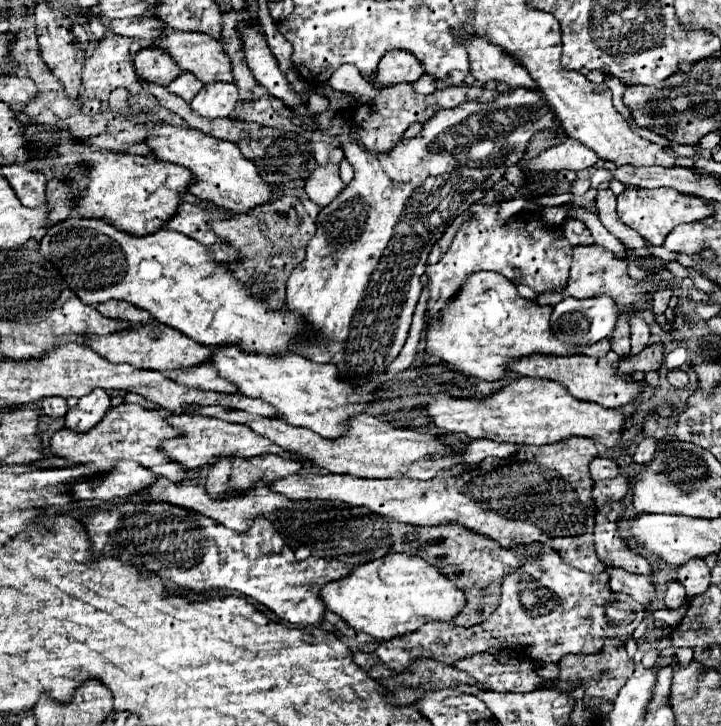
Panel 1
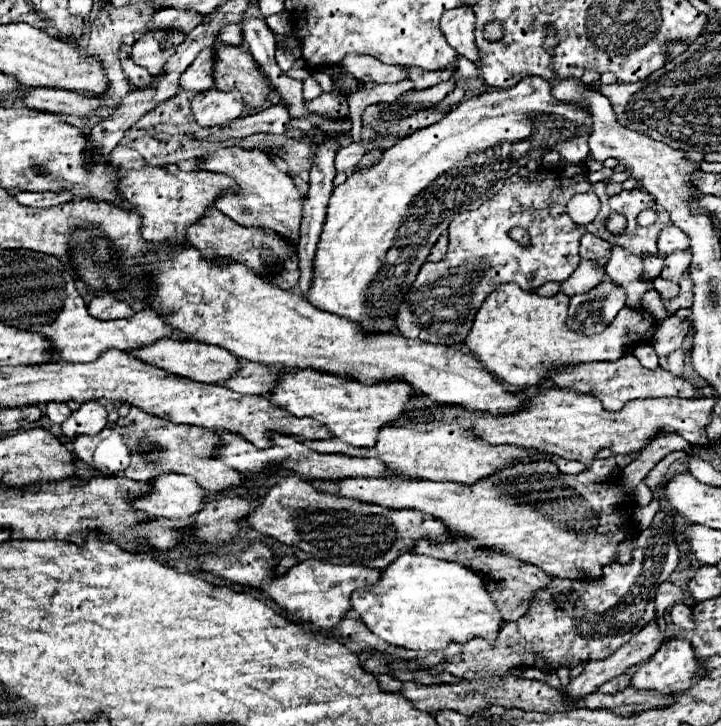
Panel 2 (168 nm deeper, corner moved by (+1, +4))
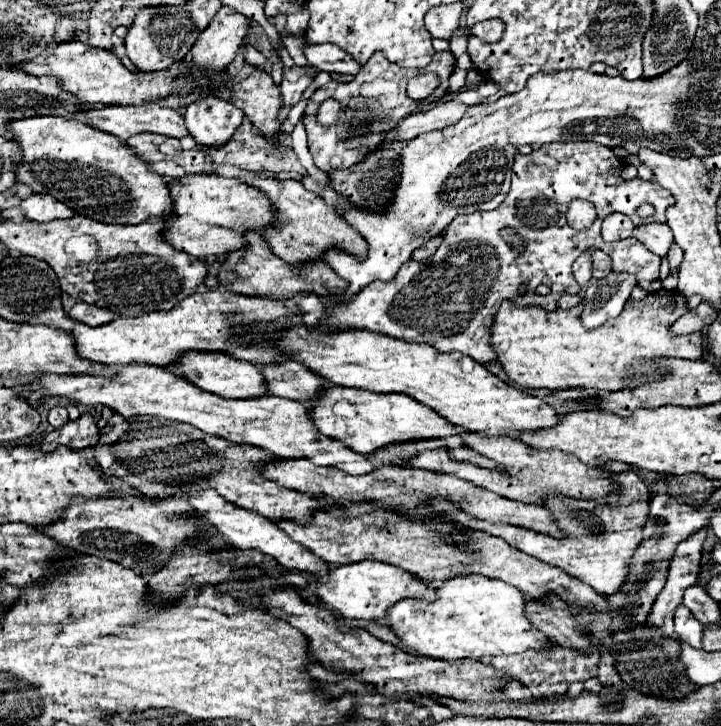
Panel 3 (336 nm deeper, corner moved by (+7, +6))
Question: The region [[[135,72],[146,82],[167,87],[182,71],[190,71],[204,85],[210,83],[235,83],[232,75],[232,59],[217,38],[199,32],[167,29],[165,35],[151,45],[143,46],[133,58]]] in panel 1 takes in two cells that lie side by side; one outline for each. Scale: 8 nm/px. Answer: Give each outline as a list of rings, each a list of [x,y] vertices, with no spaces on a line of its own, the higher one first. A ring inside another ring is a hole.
[[[167,29],[165,35],[152,43],[155,47],[163,48],[178,64],[183,71],[190,71],[198,80],[204,82],[204,85],[210,83],[235,83],[232,75],[232,59],[223,48],[222,43],[217,38],[212,38],[199,32],[186,32]]]
[[[154,45],[143,46],[133,58],[135,72],[146,82],[167,87],[182,73],[167,50]]]

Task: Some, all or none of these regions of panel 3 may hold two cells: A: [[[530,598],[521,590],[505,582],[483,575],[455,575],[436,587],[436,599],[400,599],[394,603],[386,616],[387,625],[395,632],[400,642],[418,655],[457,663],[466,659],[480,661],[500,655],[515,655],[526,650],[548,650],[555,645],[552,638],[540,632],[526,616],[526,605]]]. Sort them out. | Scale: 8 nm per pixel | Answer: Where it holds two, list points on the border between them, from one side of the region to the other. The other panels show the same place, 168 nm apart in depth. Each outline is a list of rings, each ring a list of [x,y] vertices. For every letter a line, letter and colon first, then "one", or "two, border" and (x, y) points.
A: one

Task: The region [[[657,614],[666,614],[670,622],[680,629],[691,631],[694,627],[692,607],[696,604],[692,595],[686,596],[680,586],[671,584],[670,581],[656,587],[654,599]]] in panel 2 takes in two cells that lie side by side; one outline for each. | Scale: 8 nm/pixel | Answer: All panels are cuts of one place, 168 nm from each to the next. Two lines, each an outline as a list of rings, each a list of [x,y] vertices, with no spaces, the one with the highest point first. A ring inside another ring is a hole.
[[[666,581],[656,587],[654,604],[657,614],[667,614],[668,609],[671,609],[673,604],[679,602],[685,603],[690,607],[696,604],[696,600],[693,600],[692,595],[686,596],[680,586],[675,586],[670,581]]]
[[[675,603],[671,609],[668,609],[666,616],[670,622],[676,624],[680,629],[691,631],[694,627],[692,618],[692,607],[685,603]]]

